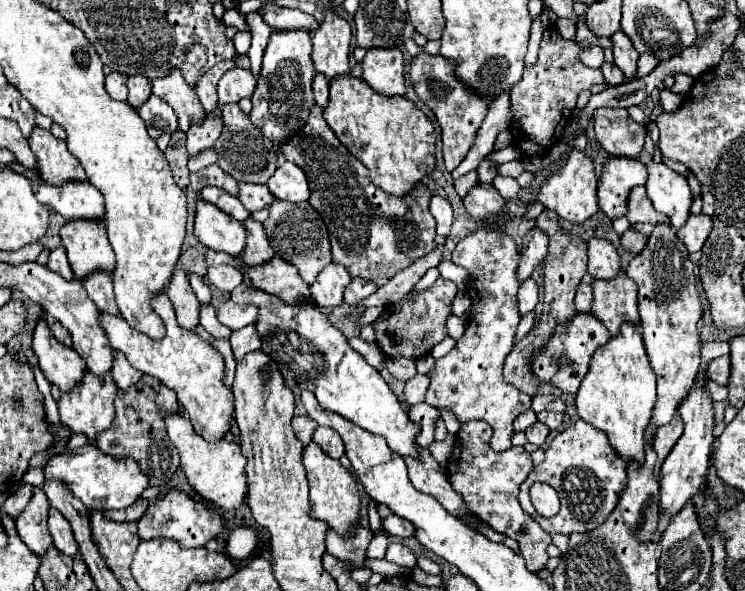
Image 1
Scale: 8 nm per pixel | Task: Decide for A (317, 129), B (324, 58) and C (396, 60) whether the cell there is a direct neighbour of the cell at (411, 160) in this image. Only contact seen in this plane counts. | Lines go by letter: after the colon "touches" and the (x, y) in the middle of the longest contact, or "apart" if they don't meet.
A: touches (362, 162)
B: touches (338, 77)
C: touches (378, 92)

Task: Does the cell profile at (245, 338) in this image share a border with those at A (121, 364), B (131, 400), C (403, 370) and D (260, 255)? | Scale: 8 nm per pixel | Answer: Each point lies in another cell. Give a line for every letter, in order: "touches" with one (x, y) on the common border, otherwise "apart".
A: apart
B: apart
C: apart
D: apart

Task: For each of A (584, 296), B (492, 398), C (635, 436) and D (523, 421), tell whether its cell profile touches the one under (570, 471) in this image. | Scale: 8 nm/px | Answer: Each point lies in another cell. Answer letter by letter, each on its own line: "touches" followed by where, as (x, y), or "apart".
A: apart
B: apart
C: touches (606, 437)
D: apart

